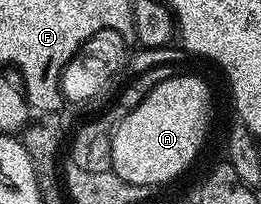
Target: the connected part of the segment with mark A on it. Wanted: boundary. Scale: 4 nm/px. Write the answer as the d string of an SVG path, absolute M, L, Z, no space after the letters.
M177 75L152 88L148 96L132 111L125 114L119 125L113 126L112 163L110 169L120 179L153 187L165 181L174 181L194 160L206 141L206 128L210 125L210 89L198 77Z

